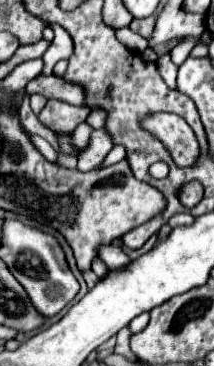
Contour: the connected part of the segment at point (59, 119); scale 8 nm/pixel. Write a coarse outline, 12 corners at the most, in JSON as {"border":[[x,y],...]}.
{"border":[[50,99],[40,121],[52,131],[72,133],[90,107]]}

